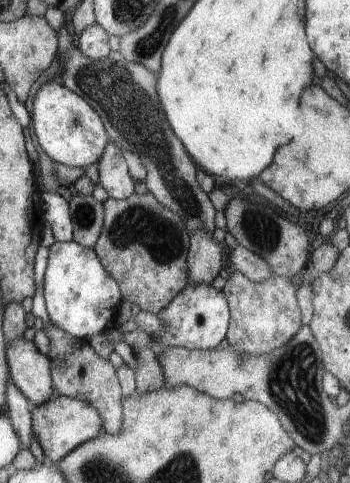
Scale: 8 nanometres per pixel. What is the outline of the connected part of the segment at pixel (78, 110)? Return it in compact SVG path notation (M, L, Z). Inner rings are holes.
M57 81L41 84L31 101L29 121L32 139L50 160L70 168L85 168L97 162L109 141L100 117L90 105Z

